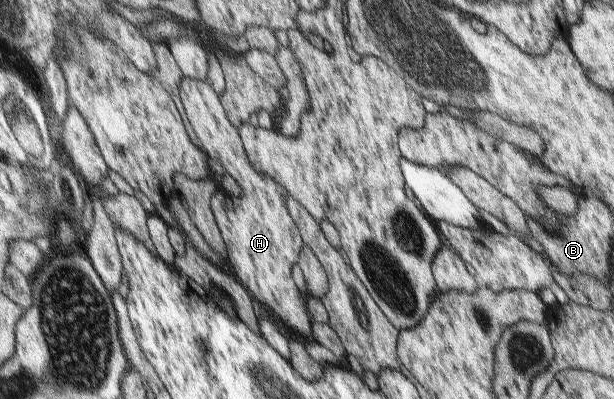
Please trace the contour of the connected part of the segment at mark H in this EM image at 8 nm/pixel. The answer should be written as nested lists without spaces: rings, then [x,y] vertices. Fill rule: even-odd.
[[[182,78],[181,108],[195,138],[203,143],[208,155],[218,160],[225,171],[242,185],[244,197],[228,195],[219,189],[212,197],[212,211],[222,231],[228,256],[240,281],[250,289],[266,310],[280,317],[288,327],[311,337],[308,296],[294,281],[292,267],[299,264],[306,247],[286,197],[288,189],[270,175],[262,175],[250,161],[241,130],[234,125],[219,91],[207,81]]]

